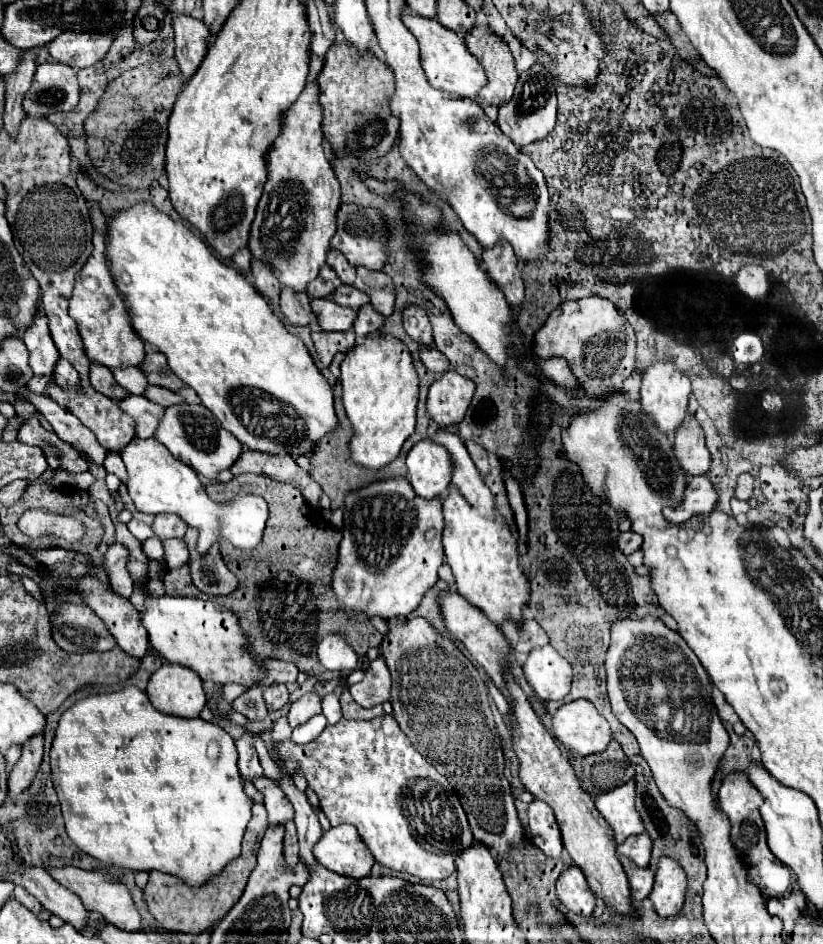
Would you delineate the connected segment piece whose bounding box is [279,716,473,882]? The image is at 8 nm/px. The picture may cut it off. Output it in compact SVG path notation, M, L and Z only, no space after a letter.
M393 716L369 722L341 718L337 724L327 726L321 736L309 744L299 746L291 740L281 742L279 756L291 774L295 768L303 770L307 784L319 796L319 808L329 818L331 826L353 824L375 856L375 862L381 866L421 880L445 880L457 870L455 854L461 854L473 844L471 828L455 790L447 778L429 766L429 762L413 748Z

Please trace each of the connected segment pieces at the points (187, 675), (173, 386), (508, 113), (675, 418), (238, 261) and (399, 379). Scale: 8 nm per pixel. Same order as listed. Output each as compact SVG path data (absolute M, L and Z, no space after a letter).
M161 664L149 678L147 696L157 710L195 718L207 702L199 674L181 664Z
M149 350L145 354L145 360L139 364L139 370L147 376L149 384L157 384L157 386L169 388L173 392L177 392L177 390L181 390L185 386L183 380L169 370L165 356L161 352L157 352L157 350Z
M533 64L529 70L519 74L519 82L515 86L515 94L507 104L499 106L497 126L519 146L527 146L535 140L545 138L557 122L557 94L553 86L553 76L541 66Z
M657 362L643 374L641 384L641 410L643 414L663 432L673 434L687 418L687 402L691 396L691 382L685 374L681 374L671 362Z
M245 248L245 250L239 250L235 256L233 256L233 262L235 262L235 266L241 270L241 272L247 272L249 268L251 268L251 254L249 254L249 250Z
M391 336L367 338L345 356L341 364L341 386L343 406L353 426L353 438L349 442L351 460L369 470L385 468L399 456L403 442L415 430L419 380L407 348Z

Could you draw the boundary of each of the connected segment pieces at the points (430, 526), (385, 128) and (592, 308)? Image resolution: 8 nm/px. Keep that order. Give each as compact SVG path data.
M405 478L375 482L359 492L349 494L345 498L345 530L343 540L339 544L339 558L331 584L333 594L341 606L339 610L349 620L359 614L381 620L411 614L419 606L423 594L431 586L435 586L437 570L445 562L441 532L443 532L441 500L419 498Z
M347 42L333 44L325 54L323 70L317 76L323 106L323 134L337 158L355 154L361 162L377 164L399 136L399 118L391 114L389 98L395 92L393 70L375 56L361 58Z
M589 296L577 302L563 302L551 312L547 322L535 334L533 354L537 358L563 356L579 382L573 394L601 398L621 390L623 380L631 376L635 368L635 332L609 300Z

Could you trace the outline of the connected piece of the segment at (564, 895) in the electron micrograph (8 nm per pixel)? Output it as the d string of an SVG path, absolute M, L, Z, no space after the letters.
M577 866L567 868L557 880L557 898L563 906L579 916L591 916L595 910L595 894L591 892L583 872Z

